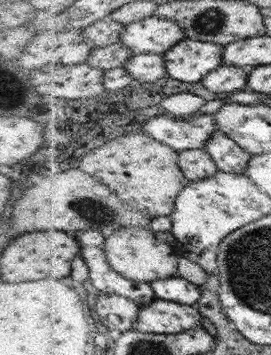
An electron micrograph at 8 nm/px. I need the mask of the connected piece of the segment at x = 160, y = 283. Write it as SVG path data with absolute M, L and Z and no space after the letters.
M172 276L171 278L160 278L152 282L159 299L171 300L179 304L197 306L202 299L201 287L185 278Z

